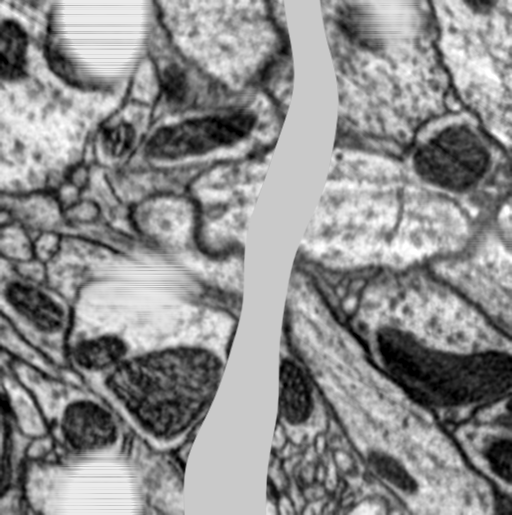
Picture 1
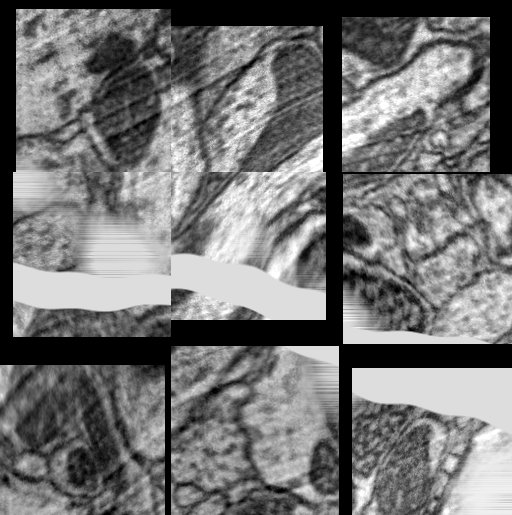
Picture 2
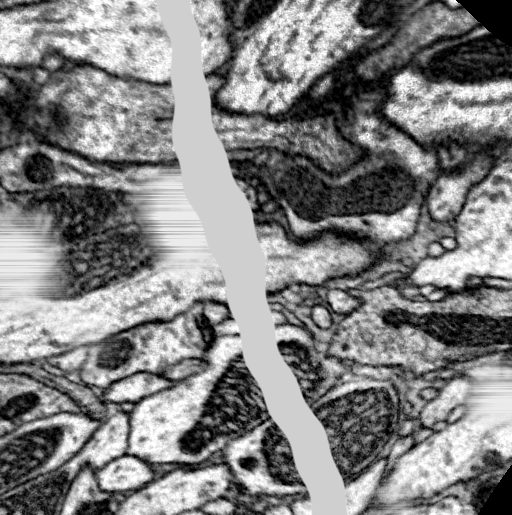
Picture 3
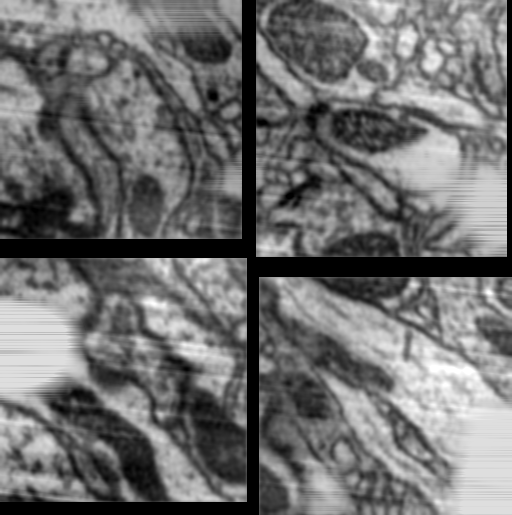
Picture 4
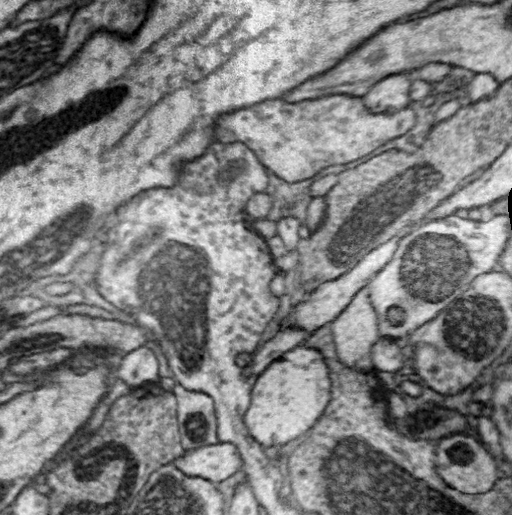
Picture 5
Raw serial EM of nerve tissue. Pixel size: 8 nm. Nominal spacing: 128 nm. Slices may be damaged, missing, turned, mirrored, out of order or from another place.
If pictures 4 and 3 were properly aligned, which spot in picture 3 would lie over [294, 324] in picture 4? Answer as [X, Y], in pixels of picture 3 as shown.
[130, 254]

